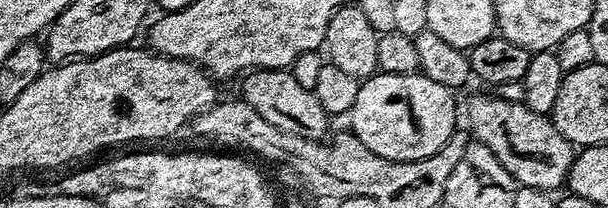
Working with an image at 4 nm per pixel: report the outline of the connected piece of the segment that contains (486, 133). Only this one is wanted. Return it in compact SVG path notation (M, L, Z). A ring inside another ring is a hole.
M473 94L469 98L469 103L463 106L463 122L464 125L465 122L469 125L467 127L468 133L476 141L491 148L491 152L497 157L499 164L503 164L505 171L512 176L514 183L546 192L554 192L553 190L566 185L569 169L573 166L575 147L573 143L568 142L563 135L554 129L550 117L531 112L525 107L524 101L509 102L498 96L488 98L485 94Z

